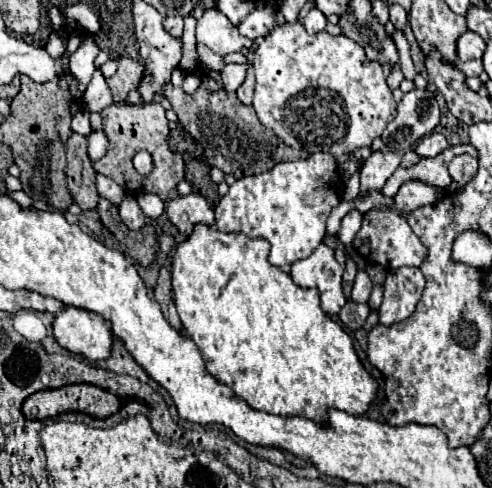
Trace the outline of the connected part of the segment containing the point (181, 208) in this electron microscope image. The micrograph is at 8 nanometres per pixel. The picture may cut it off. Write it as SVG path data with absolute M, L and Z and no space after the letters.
M188 194L188 196L178 196L168 202L166 214L170 222L178 228L180 234L190 236L196 224L214 224L214 212L208 206L208 202L198 196L198 194Z

